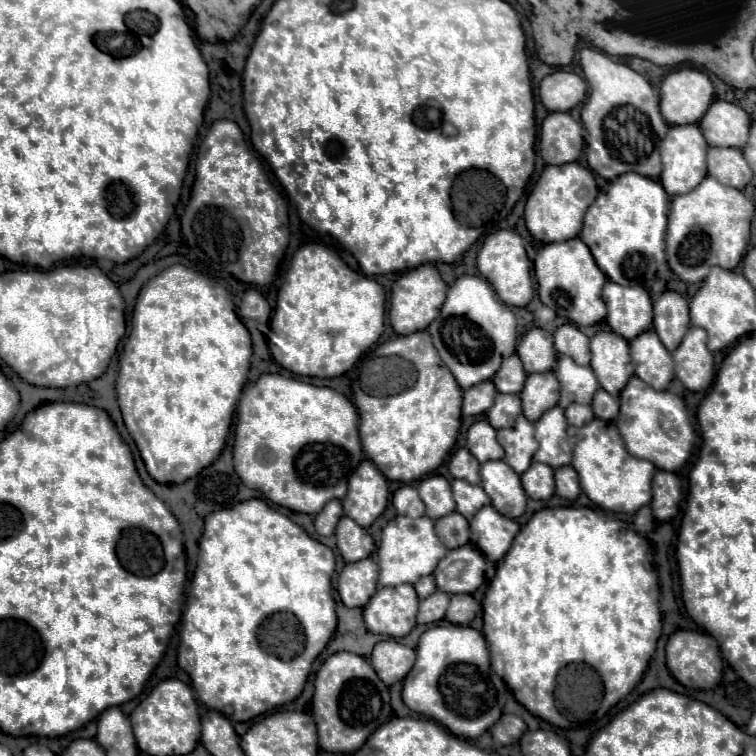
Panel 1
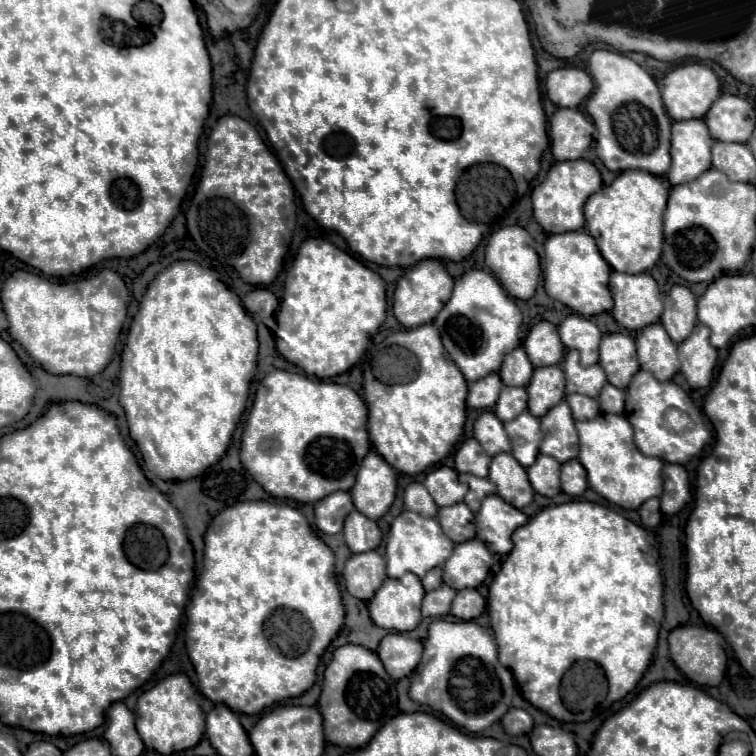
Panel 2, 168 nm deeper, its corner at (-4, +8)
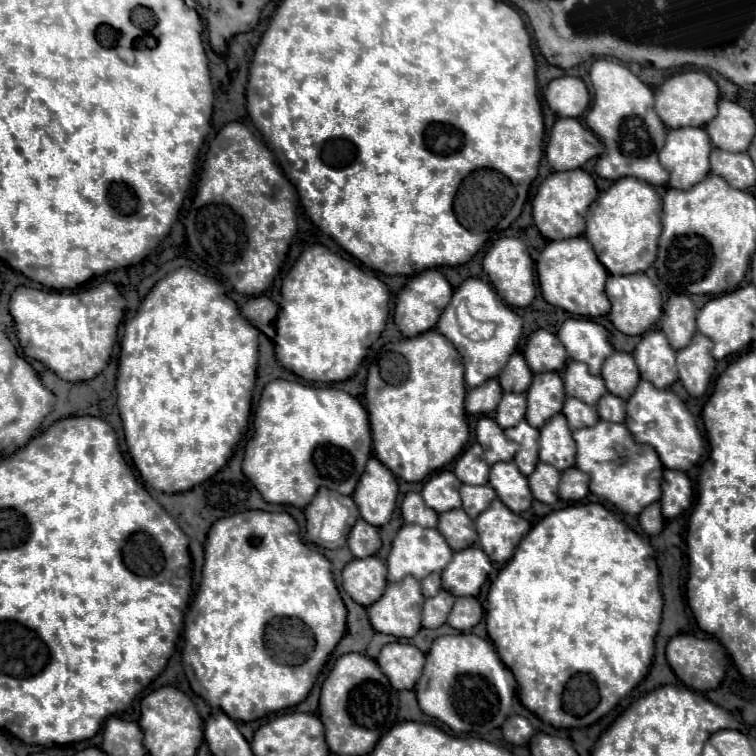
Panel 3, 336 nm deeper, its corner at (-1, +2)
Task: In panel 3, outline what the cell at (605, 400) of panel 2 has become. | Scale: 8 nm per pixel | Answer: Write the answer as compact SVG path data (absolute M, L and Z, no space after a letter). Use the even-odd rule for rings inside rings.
M607 392L597 404L597 412L599 412L601 420L625 422L625 400L621 400L619 396L613 396L613 394Z

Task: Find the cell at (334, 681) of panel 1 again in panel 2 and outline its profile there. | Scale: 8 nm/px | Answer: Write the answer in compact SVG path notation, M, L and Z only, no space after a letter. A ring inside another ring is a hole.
M344 644L334 650L332 662L324 670L318 710L324 718L324 734L328 742L346 748L366 746L376 730L398 714L396 682L386 674L376 652L364 646Z

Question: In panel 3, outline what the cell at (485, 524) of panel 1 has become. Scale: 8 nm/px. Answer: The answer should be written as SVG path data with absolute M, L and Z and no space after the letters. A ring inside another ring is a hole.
M493 500L493 504L481 512L481 516L477 516L475 528L479 534L481 550L493 562L505 564L513 556L519 540L529 532L531 524L505 508L501 500Z

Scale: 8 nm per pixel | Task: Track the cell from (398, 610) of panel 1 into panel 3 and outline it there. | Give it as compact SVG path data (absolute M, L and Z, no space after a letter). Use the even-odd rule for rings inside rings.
M407 576L395 584L387 584L381 600L367 608L371 626L381 634L413 638L421 628L423 600L421 582L413 576Z

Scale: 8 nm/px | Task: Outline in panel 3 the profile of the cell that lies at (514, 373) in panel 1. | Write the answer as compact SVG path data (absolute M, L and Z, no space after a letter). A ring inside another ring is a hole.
M513 354L509 358L509 364L499 374L499 384L505 392L525 392L531 384L533 372L525 364L523 354Z

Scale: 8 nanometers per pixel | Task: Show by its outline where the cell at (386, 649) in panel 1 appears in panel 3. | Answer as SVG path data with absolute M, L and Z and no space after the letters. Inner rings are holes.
M391 642L381 648L377 664L395 690L413 690L423 674L425 654L413 644Z

